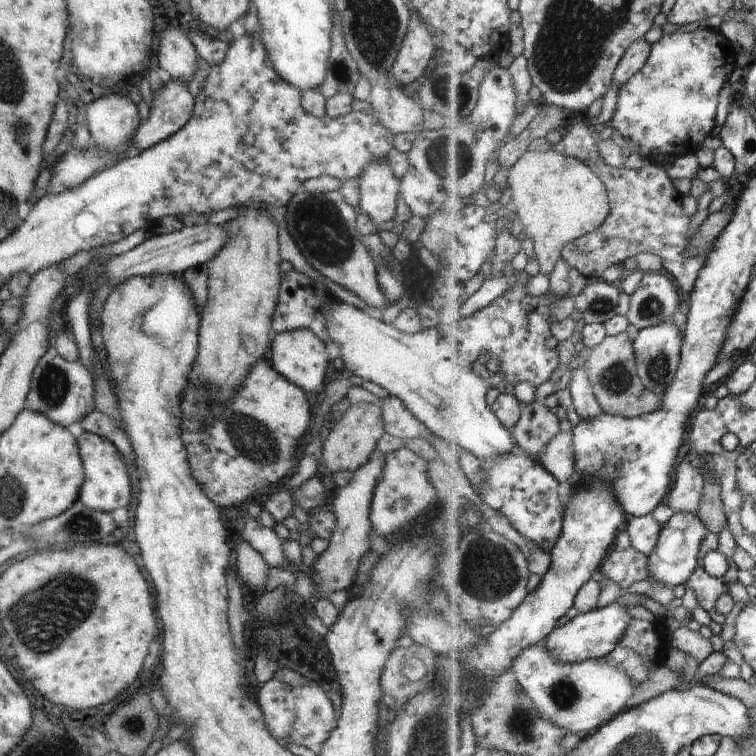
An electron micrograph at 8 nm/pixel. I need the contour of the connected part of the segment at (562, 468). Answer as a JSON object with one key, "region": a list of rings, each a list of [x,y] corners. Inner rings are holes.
{"region":[[[562,430],[548,444],[548,448],[544,448],[544,452],[539,458],[546,470],[550,470],[560,480],[562,486],[567,486],[570,480],[574,478],[574,474],[578,472],[574,432],[564,432]]]}

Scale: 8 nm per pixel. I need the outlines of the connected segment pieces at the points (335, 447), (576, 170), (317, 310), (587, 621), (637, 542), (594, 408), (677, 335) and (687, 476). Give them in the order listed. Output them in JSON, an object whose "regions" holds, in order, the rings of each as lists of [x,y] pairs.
{"regions":[[[[358,385],[351,386],[346,397],[350,400],[350,407],[340,421],[330,425],[331,431],[322,446],[322,465],[328,472],[354,472],[356,468],[364,466],[369,458],[377,451],[376,442],[385,433],[382,420],[382,400],[366,388]]],[[[555,148],[547,152],[528,151],[510,170],[513,208],[519,215],[515,225],[534,240],[541,272],[551,276],[570,241],[598,230],[608,220],[613,208],[609,190],[587,162],[560,154]]],[[[296,271],[281,273],[278,302],[272,316],[272,333],[286,333],[292,330],[310,330],[326,344],[330,360],[338,362],[340,350],[330,341],[326,330],[326,312],[334,302],[341,302],[322,280],[312,280],[308,276]]],[[[614,602],[588,613],[580,613],[570,621],[566,620],[564,625],[558,627],[546,638],[546,648],[552,652],[556,662],[566,662],[566,664],[602,659],[621,645],[624,636],[626,636],[626,630],[634,622],[634,617],[630,616],[630,608],[628,607]]],[[[654,514],[630,518],[627,528],[632,536],[634,547],[648,556],[656,550],[663,528],[660,526],[660,522],[654,518]]],[[[586,365],[580,366],[572,374],[571,383],[568,386],[573,398],[572,408],[584,420],[602,418],[606,412],[600,402],[598,402],[594,386],[592,386],[592,380],[590,380],[590,374],[586,370]]],[[[674,321],[642,329],[636,342],[637,363],[644,386],[656,394],[666,394],[681,369],[685,332]]],[[[686,459],[679,464],[674,484],[667,502],[674,512],[692,512],[699,514],[704,500],[705,475],[693,460]]]]}

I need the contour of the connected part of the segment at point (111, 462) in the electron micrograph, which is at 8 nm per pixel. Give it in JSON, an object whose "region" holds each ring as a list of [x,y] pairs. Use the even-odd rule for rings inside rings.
{"region":[[[82,432],[76,438],[78,454],[84,467],[84,482],[80,485],[79,499],[89,509],[102,512],[125,512],[132,498],[132,482],[122,454],[107,438],[92,432]]]}

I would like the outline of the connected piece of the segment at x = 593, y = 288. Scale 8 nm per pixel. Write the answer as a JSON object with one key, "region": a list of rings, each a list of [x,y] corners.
{"region":[[[598,278],[576,297],[575,308],[582,312],[587,324],[607,323],[620,315],[620,294],[622,290],[619,283]]]}

